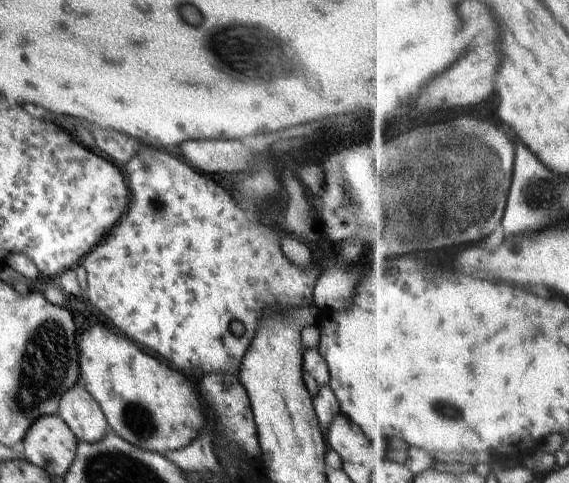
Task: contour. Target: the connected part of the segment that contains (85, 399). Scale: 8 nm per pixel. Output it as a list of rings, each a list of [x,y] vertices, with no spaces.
[[[80,384],[71,387],[59,401],[58,417],[79,441],[96,443],[111,431],[94,397]]]

